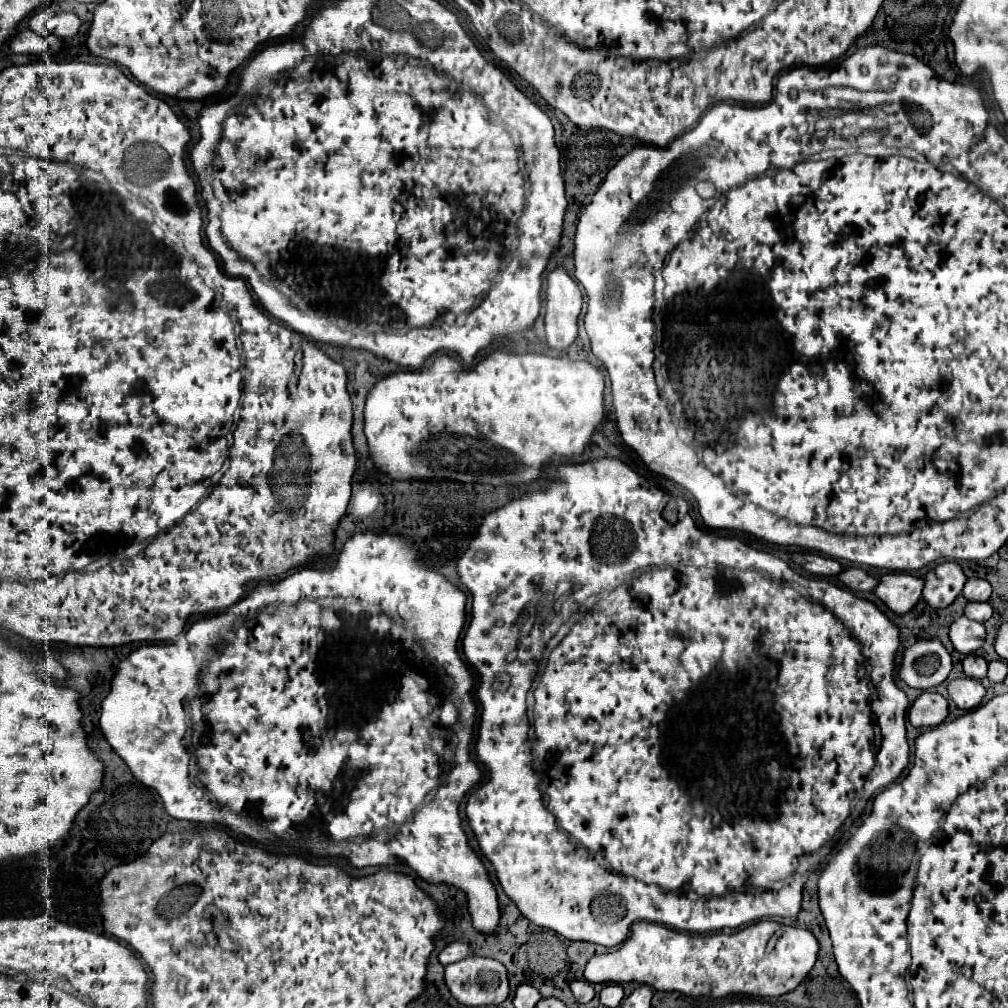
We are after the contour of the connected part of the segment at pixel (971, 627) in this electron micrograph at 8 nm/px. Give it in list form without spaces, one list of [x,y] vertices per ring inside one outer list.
[[[959,617],[951,623],[949,631],[951,643],[959,653],[975,653],[985,643],[985,627],[979,621],[971,621],[967,617]]]

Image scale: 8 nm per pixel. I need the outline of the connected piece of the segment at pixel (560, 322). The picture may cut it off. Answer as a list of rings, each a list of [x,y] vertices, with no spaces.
[[[555,267],[547,275],[547,343],[553,349],[567,349],[577,337],[577,317],[581,313],[583,295],[577,281],[565,267]]]

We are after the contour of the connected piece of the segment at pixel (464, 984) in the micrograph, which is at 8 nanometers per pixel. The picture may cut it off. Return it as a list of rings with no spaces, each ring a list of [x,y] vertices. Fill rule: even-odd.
[[[465,957],[445,967],[445,985],[451,995],[465,1007],[497,1007],[509,995],[507,969],[489,957]]]

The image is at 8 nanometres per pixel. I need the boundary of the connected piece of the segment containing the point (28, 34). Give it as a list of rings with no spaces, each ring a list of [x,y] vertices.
[[[23,29],[19,31],[15,37],[11,37],[9,41],[9,49],[13,53],[27,53],[27,55],[37,55],[37,53],[45,53],[49,47],[45,43],[45,39],[31,31],[31,29]]]

